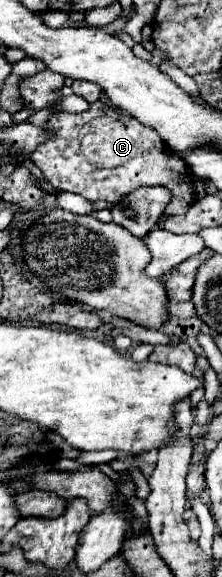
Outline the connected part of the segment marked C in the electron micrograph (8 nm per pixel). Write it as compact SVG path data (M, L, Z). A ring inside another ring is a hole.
M49 69L23 79L19 85L25 109L53 109L47 123L47 141L31 153L31 159L41 169L43 177L57 191L71 191L89 201L103 199L109 203L117 203L125 193L131 193L137 187L163 185L171 191L171 201L165 207L165 215L187 213L195 201L193 173L181 157L171 153L159 133L135 117L119 113L103 101L91 103L85 113L69 115L57 109L61 87L63 77L59 73L51 73Z

